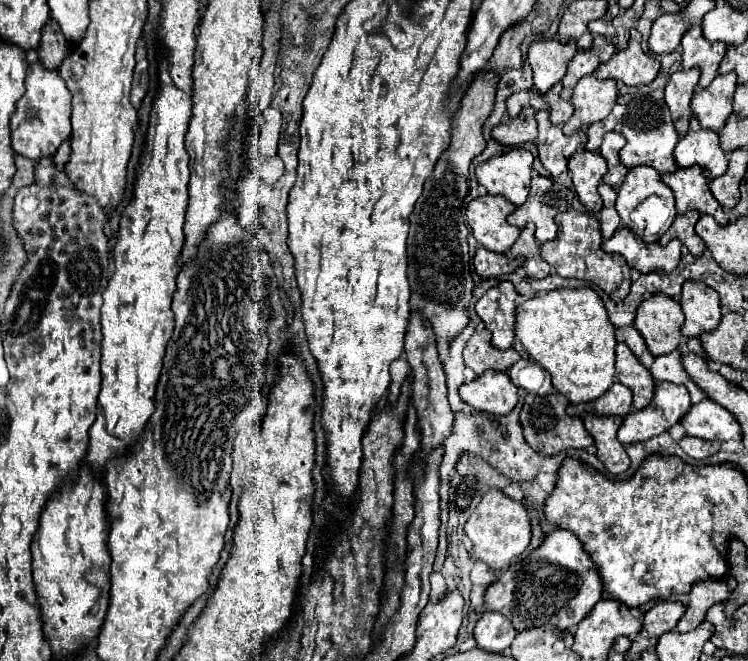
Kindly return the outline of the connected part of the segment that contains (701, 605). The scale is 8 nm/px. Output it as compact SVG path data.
M726 578L720 580L706 580L706 582L696 582L694 588L690 590L690 604L686 608L686 614L678 622L680 632L690 632L694 630L700 622L704 622L704 616L710 606L718 602L726 602L730 596L730 584Z

